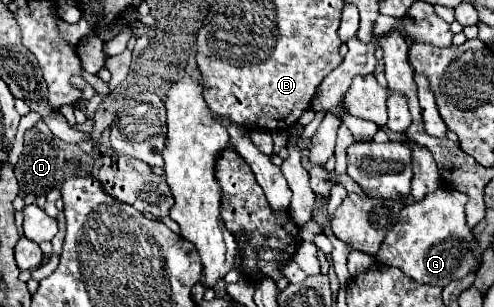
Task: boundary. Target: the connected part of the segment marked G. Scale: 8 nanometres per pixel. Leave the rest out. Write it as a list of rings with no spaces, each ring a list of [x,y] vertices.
[[[439,189],[427,195],[423,201],[407,203],[401,209],[395,227],[387,231],[375,255],[377,261],[401,269],[407,277],[423,285],[445,287],[455,279],[463,279],[477,267],[471,253],[471,249],[477,247],[477,241],[465,223],[465,203],[467,195],[455,189]]]

